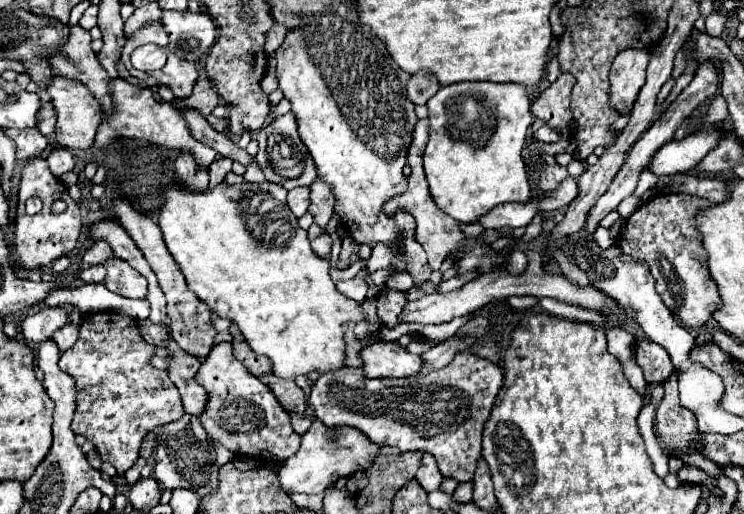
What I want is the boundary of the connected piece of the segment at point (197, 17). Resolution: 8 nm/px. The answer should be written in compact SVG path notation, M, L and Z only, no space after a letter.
M162 12L162 24L170 38L168 50L180 58L196 62L206 54L216 38L216 26L204 12Z

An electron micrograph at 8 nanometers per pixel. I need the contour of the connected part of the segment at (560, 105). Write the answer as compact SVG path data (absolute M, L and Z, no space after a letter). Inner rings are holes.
M562 72L554 84L550 84L544 92L540 92L532 100L532 114L536 118L546 120L552 128L562 132L570 132L572 116L570 116L570 92L574 86L574 76Z

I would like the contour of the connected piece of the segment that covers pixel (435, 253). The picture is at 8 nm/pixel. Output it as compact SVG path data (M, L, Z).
M428 118L418 120L418 124L414 128L414 140L408 148L408 166L412 168L412 174L408 176L408 190L394 196L392 200L388 200L384 204L384 214L394 216L398 210L404 210L404 212L412 214L414 220L416 220L416 240L424 246L424 250L428 254L430 268L440 270L440 264L444 262L444 258L448 256L448 252L452 252L458 246L458 242L464 238L464 234L462 234L458 222L454 218L446 216L446 212L442 212L430 196L430 188L428 188L426 174L424 174L424 168L422 168L422 152L424 152L426 140L428 140Z

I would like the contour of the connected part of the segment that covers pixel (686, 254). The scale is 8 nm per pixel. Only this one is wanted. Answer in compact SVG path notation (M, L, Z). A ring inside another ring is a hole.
M660 192L628 218L624 234L620 236L620 240L616 240L616 244L622 246L624 252L650 264L650 272L656 280L656 290L662 296L664 304L686 326L692 328L704 326L718 304L718 288L714 280L710 280L706 268L706 252L702 252L702 244L698 244L698 232L694 230L694 216L698 208L706 206L710 206L708 200L690 194Z

